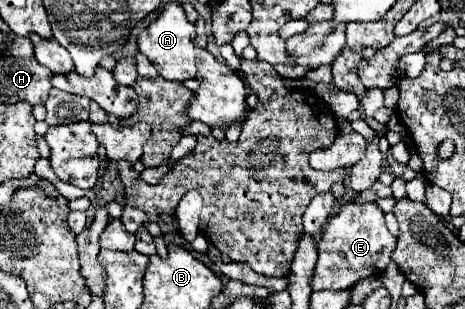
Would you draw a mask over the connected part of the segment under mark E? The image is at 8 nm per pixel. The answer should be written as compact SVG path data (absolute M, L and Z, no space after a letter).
M346 203L328 221L320 243L318 243L318 263L310 279L314 291L322 289L350 289L360 279L384 273L390 263L396 239L390 235L384 223L384 213L376 203Z

